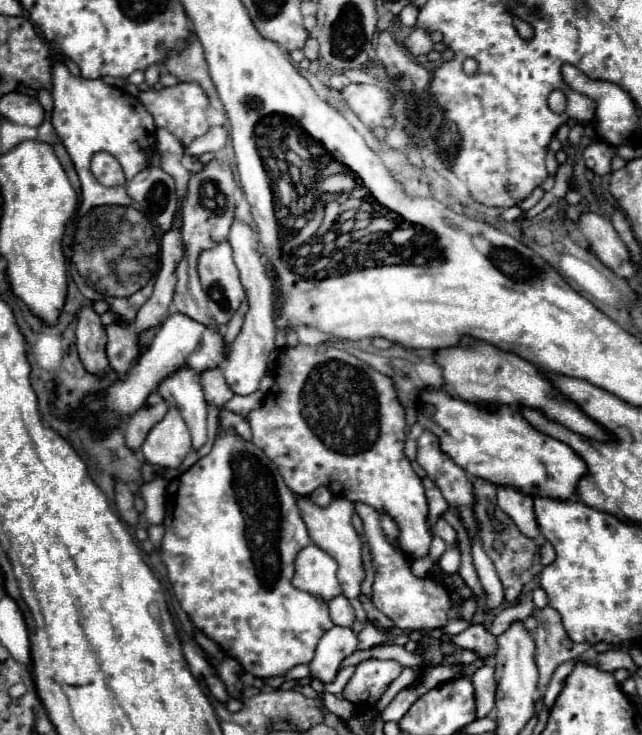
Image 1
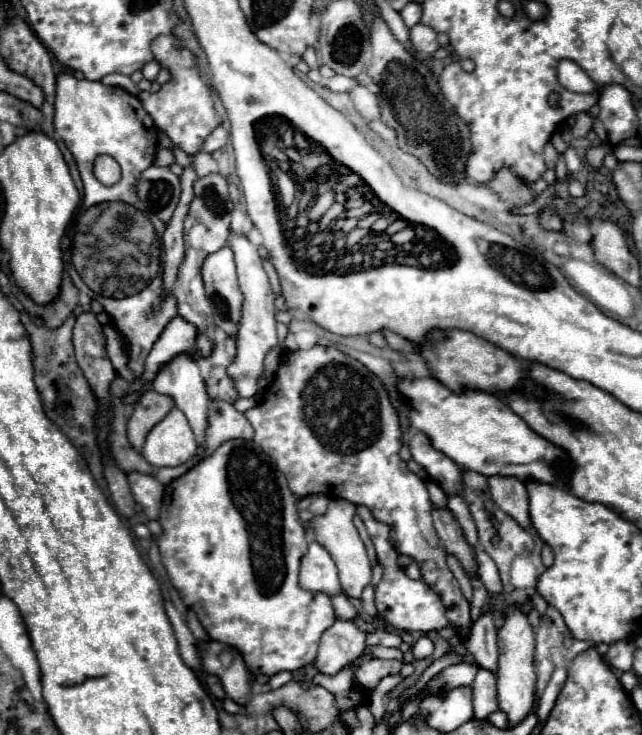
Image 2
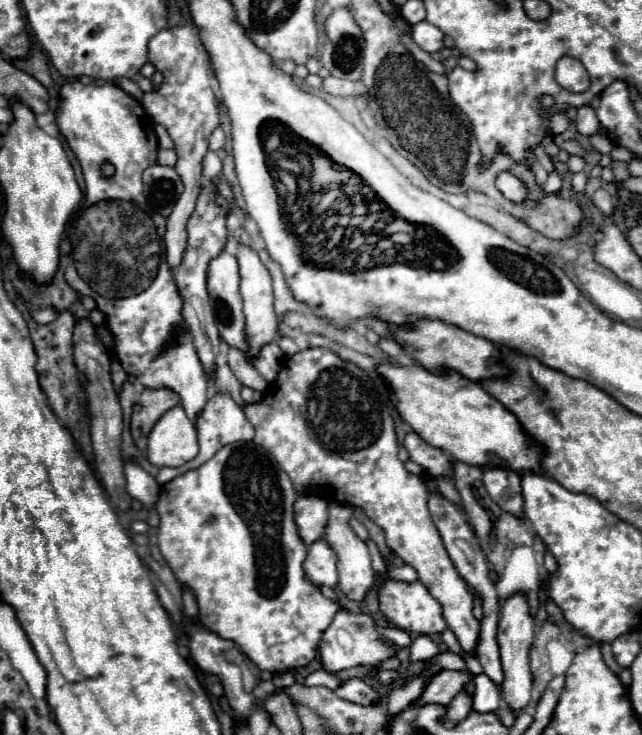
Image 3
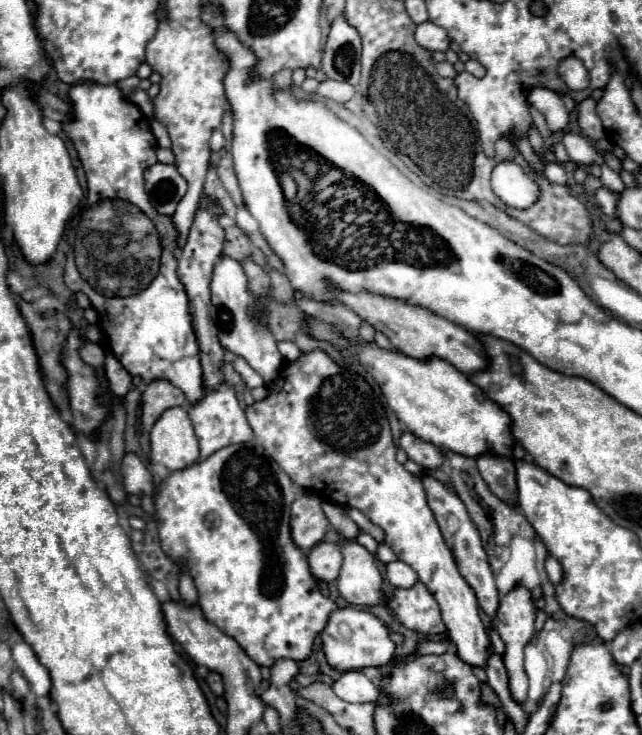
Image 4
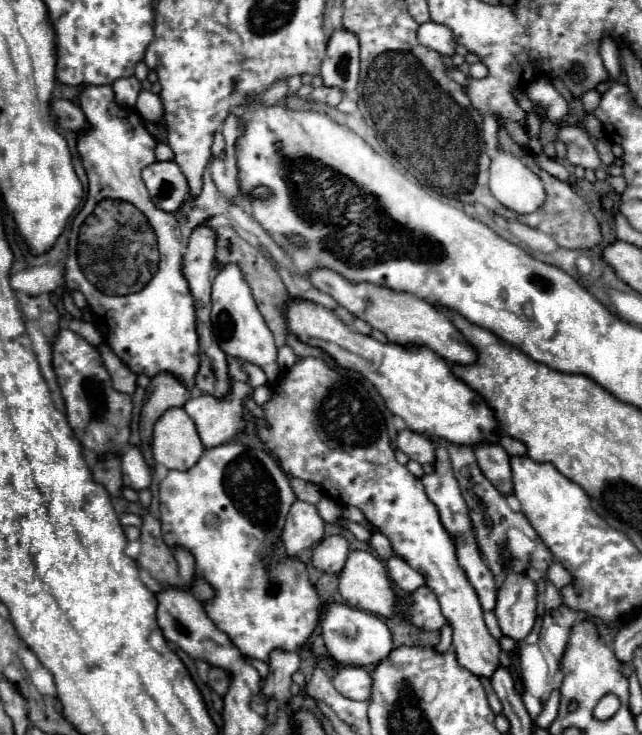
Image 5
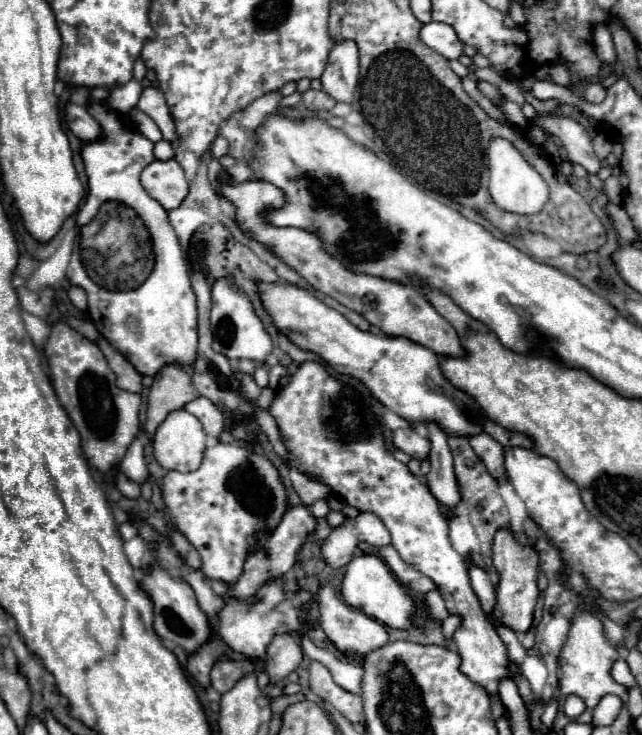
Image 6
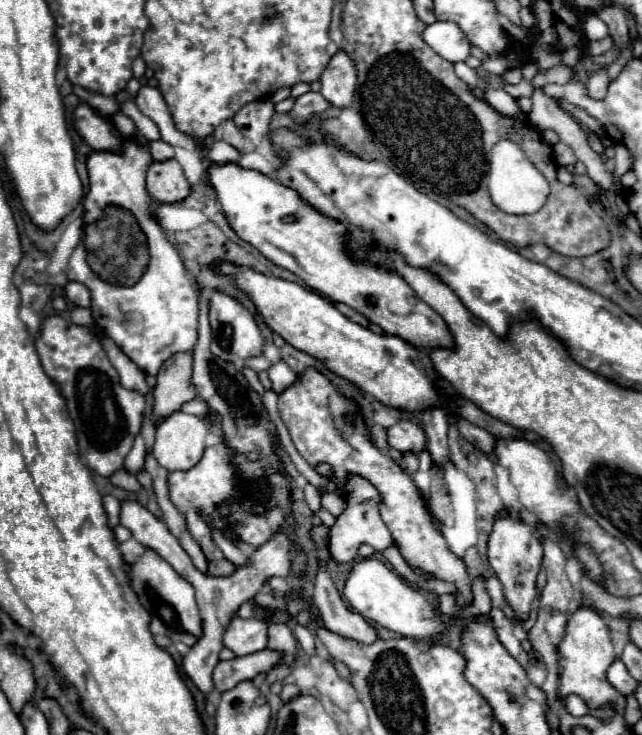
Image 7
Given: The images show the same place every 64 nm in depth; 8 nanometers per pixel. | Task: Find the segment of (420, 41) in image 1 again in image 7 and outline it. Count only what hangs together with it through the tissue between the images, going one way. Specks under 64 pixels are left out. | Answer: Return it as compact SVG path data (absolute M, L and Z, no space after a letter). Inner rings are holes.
M434 22L424 30L422 38L438 56L448 62L464 62L472 50L472 44L454 22Z

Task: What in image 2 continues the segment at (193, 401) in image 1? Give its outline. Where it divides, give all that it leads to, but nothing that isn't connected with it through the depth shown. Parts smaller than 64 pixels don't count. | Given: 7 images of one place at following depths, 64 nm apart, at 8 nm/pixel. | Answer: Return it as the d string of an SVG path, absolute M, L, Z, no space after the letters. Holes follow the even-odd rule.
M180 354L176 358L172 358L168 364L164 364L160 368L156 378L150 382L150 388L160 392L160 394L168 394L174 398L176 406L186 414L198 444L202 444L204 442L204 430L206 430L206 408L208 408L210 398L206 394L206 384L200 376L200 368L198 368L198 362L194 360L194 356L192 354Z

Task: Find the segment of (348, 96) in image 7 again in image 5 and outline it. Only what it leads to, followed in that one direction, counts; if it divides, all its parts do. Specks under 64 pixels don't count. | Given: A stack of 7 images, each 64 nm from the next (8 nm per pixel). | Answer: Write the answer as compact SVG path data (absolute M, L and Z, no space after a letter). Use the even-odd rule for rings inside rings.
M336 30L328 40L326 58L322 62L322 80L324 86L340 88L344 96L350 96L358 86L358 38L352 32Z

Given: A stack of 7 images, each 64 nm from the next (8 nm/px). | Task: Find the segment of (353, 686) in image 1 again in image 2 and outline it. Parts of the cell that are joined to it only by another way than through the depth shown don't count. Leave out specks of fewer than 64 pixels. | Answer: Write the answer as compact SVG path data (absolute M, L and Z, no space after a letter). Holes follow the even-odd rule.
M374 658L358 666L356 678L358 678L358 686L362 686L364 690L374 690L386 674L398 674L398 672L400 672L400 660L376 660Z

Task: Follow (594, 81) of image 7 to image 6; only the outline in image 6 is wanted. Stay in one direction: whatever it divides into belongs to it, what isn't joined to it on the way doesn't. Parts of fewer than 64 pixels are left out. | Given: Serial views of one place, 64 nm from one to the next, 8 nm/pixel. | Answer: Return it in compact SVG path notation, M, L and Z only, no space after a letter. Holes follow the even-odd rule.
M590 82L584 90L584 98L588 102L602 102L604 96L606 96L606 88L600 82Z

